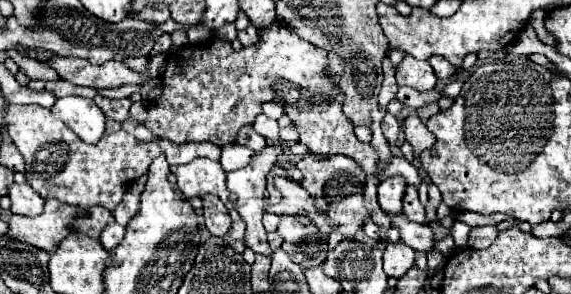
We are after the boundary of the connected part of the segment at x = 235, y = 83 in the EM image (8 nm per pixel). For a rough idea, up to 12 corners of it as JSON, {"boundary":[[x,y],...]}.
{"boundary":[[285,22],[167,54],[147,126],[227,146],[277,100],[313,154],[419,186],[353,134],[325,50]]}

